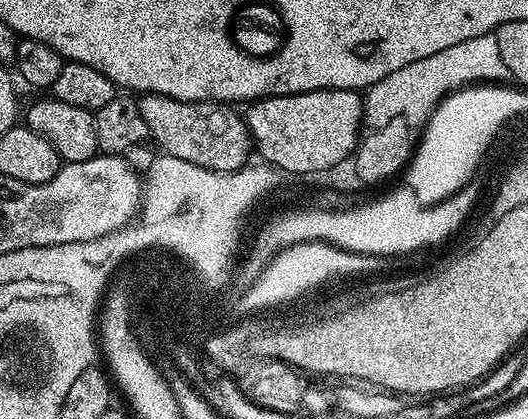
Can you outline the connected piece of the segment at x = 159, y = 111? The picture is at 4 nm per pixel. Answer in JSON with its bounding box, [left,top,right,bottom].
[139,93,254,173]

